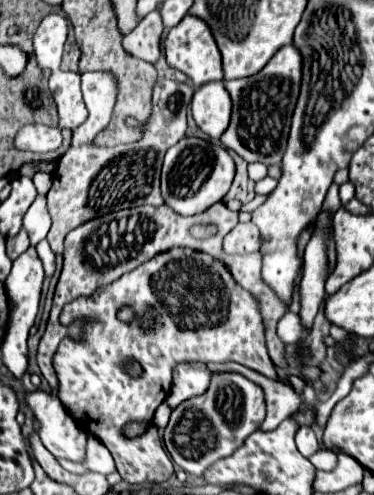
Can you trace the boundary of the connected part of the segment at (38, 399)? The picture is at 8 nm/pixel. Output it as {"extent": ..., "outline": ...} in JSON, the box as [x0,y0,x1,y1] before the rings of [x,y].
{"extent":[24,388,86,462],"outline":[[[40,388],[24,394],[26,404],[40,420],[40,440],[56,456],[70,462],[84,462],[86,456],[86,434],[76,426],[70,414],[64,410],[60,400],[52,392]]]}

